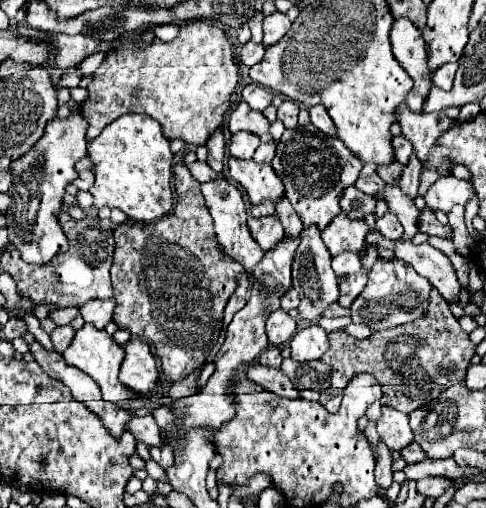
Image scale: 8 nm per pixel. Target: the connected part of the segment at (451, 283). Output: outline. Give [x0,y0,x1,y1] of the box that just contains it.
[393,240,461,304]

